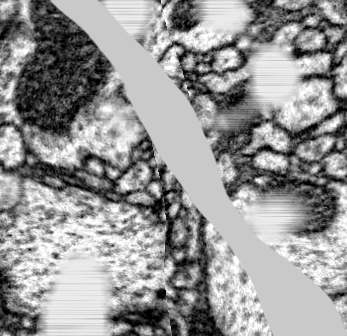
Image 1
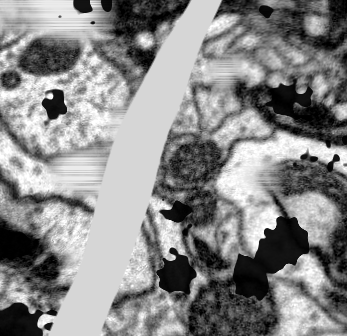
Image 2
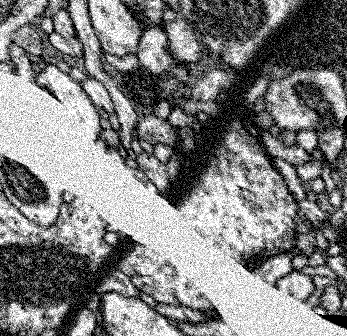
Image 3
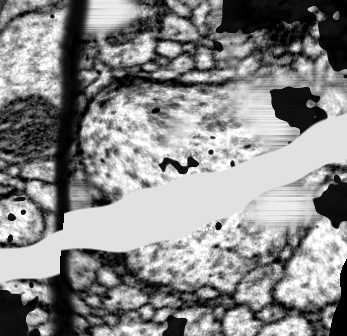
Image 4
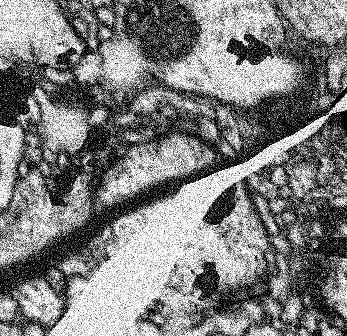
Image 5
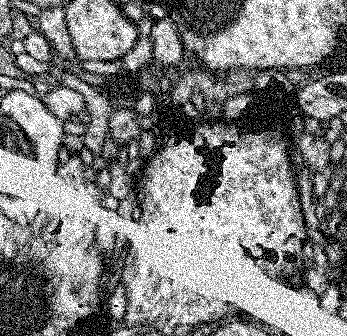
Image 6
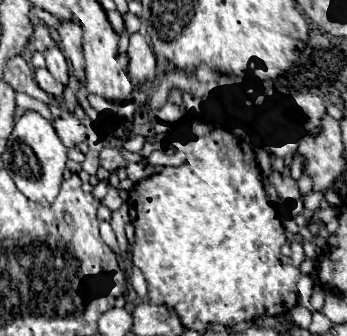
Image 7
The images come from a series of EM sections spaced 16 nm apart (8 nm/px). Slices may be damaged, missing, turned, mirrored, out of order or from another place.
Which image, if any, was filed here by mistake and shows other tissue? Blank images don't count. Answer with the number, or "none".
2

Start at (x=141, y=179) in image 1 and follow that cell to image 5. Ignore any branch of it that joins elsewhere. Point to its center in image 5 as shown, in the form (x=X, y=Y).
(x=78, y=194)

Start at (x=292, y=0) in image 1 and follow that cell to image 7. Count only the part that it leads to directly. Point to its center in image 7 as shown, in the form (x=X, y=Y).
(x=19, y=76)

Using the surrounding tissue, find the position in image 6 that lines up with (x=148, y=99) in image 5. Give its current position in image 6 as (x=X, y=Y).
(x=186, y=89)

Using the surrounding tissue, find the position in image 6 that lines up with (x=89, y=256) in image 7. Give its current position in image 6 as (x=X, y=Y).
(x=61, y=275)

